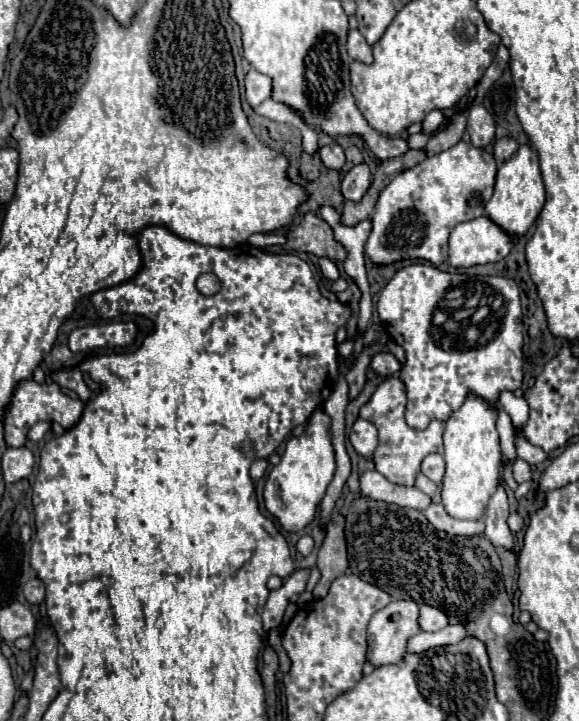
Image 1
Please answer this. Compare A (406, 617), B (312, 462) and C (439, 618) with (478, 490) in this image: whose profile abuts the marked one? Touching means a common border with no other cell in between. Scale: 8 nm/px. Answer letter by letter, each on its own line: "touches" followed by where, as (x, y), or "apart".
A: apart
B: apart
C: apart

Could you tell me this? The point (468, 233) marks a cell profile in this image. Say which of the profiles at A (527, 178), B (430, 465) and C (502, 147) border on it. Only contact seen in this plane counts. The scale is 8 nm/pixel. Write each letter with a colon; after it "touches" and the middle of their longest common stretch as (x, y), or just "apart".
A: touches (500, 227)
B: apart
C: apart

